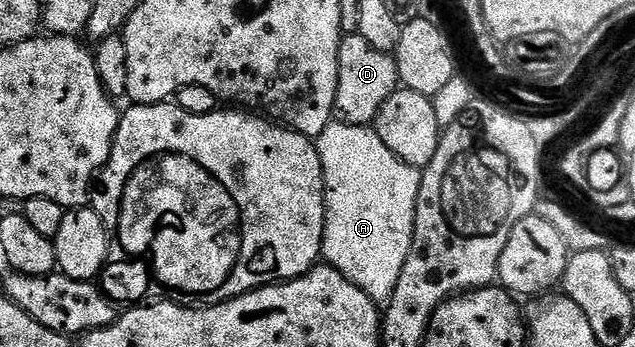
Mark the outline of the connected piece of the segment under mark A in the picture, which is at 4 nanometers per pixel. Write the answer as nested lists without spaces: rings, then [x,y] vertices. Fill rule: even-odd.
[[[333,121],[317,137],[317,146],[323,166],[325,193],[322,258],[326,266],[336,267],[370,299],[386,301],[397,289],[397,277],[401,277],[401,269],[405,269],[405,261],[413,245],[420,168],[411,167],[397,158],[370,126],[358,127],[342,121]]]

